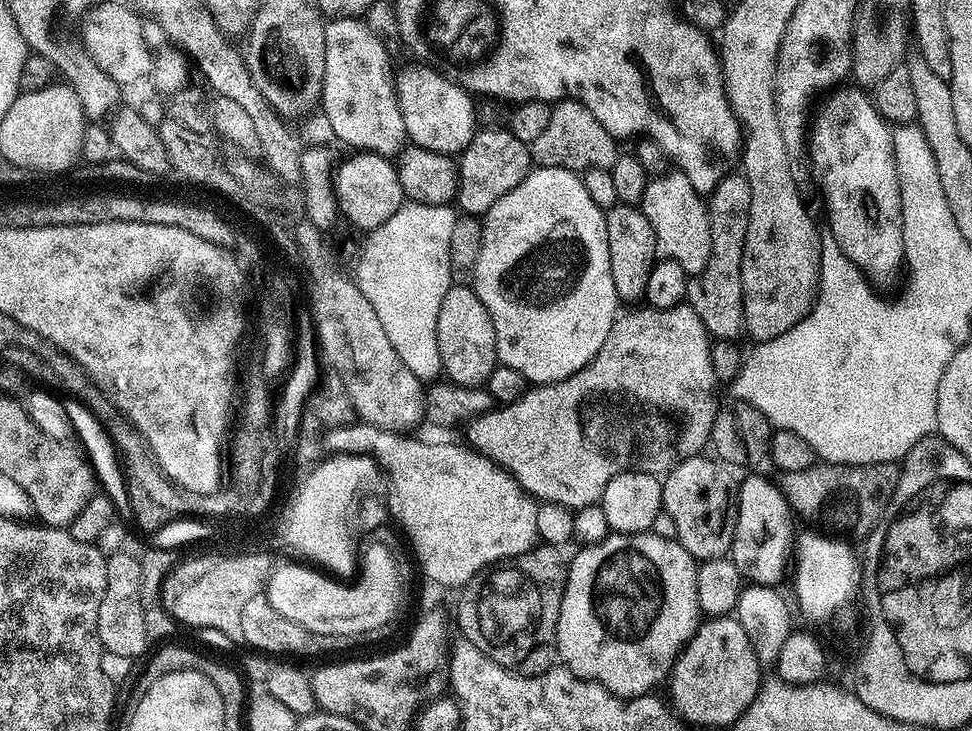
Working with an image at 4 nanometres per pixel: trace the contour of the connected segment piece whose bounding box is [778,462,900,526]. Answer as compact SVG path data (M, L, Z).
M817 462L806 470L785 472L778 480L778 487L793 513L805 525L812 525L812 518L818 514L818 502L842 494L870 494L870 490L895 490L900 477L900 464L830 464Z

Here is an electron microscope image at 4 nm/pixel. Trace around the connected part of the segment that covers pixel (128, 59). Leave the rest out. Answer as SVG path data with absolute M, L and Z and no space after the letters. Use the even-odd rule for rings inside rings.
M100 2L95 8L88 9L82 16L84 25L80 28L79 39L88 57L99 68L106 70L106 74L110 74L110 78L114 78L121 86L128 86L148 72L148 44L144 41L141 17L127 3L124 4Z

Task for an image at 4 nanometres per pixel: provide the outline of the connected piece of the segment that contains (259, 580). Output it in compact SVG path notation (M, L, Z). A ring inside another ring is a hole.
M200 554L193 555L192 560L190 558L184 558L180 562L183 565L180 571L174 574L168 572L163 580L162 607L164 611L172 608L169 616L181 625L184 623L189 624L192 628L213 628L214 631L221 632L226 639L231 640L233 645L242 646L242 612L244 612L244 608L251 603L251 600L268 599L268 577L272 575L272 569L268 566L268 563L257 560L203 560Z

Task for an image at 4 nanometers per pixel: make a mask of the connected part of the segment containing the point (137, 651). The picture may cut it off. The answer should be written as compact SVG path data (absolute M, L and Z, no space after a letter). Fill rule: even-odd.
M128 550L111 553L106 562L106 594L102 594L102 606L98 606L98 638L101 649L110 654L123 654L133 661L140 655L143 657L150 648L143 618L146 601L139 590L141 573L139 559L135 555L132 557Z

